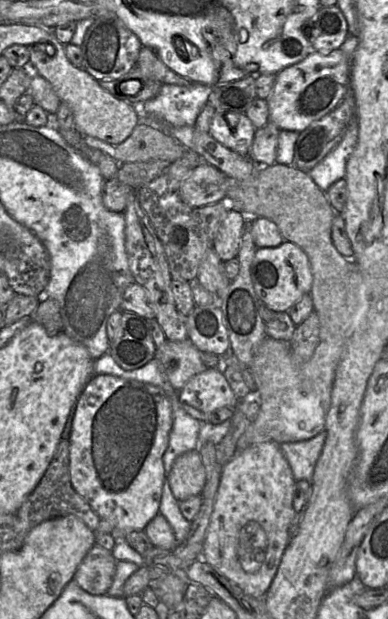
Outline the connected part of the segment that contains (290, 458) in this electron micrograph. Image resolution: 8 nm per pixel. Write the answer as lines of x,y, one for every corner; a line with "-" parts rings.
323,430
318,435
307,440
280,444
296,481
304,479
312,484
314,469
325,440
326,432

